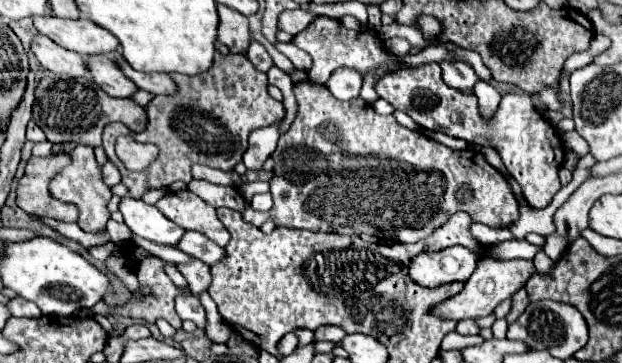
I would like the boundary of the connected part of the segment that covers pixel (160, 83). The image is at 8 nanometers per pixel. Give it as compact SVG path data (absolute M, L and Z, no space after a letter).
M115 50L111 56L113 56L113 60L117 62L119 70L121 70L131 82L135 82L137 88L147 90L147 92L151 92L151 94L173 94L173 92L175 92L175 84L173 84L173 80L171 80L167 74L145 74L145 72L137 72L137 70L133 70L133 68L125 62L125 58L123 58L117 50Z

